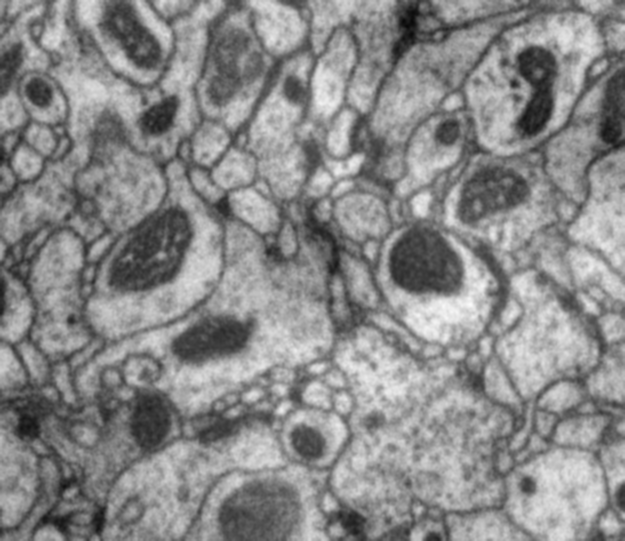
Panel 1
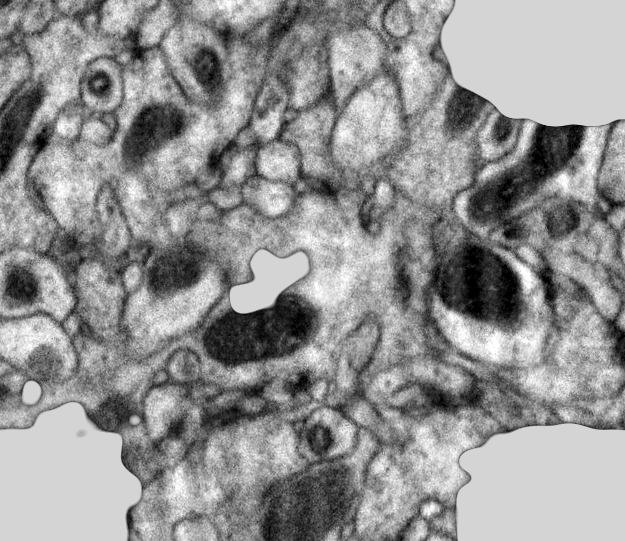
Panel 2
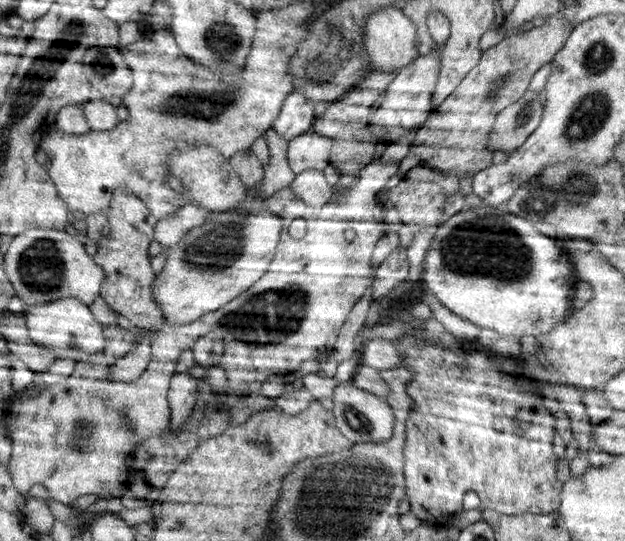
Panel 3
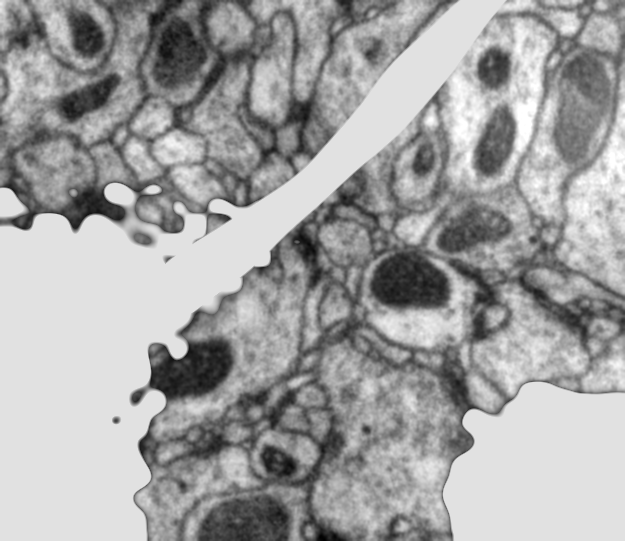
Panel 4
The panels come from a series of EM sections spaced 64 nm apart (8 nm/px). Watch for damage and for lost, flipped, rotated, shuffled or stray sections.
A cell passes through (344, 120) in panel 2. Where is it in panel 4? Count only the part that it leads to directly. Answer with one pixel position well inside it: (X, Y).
(271, 97)

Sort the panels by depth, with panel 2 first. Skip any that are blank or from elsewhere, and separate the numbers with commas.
2, 3, 4, 1

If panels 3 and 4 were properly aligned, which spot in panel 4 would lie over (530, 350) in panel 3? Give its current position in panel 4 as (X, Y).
(457, 369)

